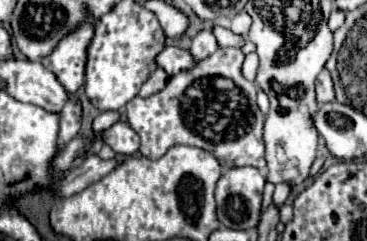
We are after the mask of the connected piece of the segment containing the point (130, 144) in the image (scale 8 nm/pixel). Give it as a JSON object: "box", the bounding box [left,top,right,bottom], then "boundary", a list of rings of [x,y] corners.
{"box":[94,122,140,156],"boundary":[[[116,122],[110,128],[106,128],[104,132],[96,132],[94,140],[108,144],[114,152],[124,154],[124,156],[132,156],[140,148],[138,134],[126,122]]]}

